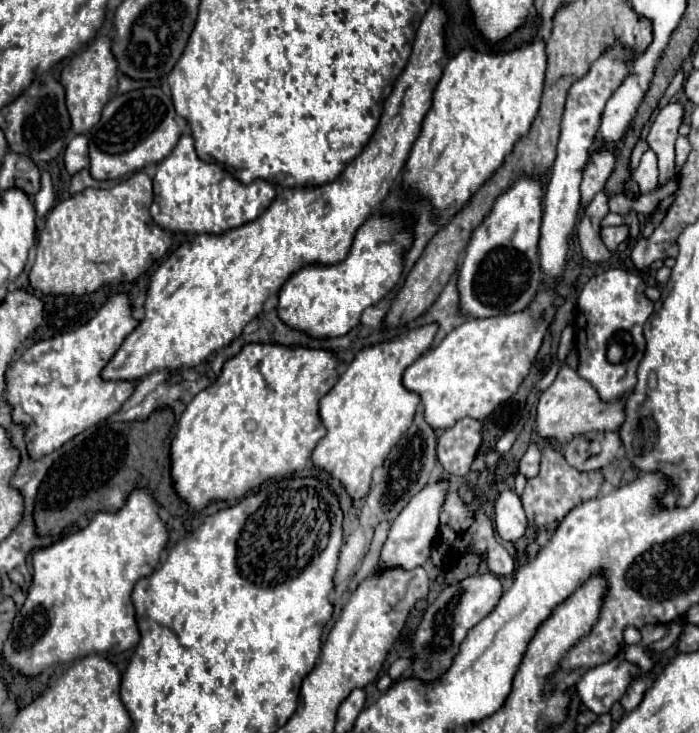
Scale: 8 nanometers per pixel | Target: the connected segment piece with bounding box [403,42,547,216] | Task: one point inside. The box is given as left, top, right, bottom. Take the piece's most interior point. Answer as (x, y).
(484, 102)

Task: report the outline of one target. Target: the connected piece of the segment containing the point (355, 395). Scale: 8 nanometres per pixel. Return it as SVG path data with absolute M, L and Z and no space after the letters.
M429 322L363 348L341 374L339 382L321 398L319 416L327 434L319 440L311 458L317 468L325 470L333 480L339 480L355 500L369 492L373 470L383 464L413 422L419 394L403 386L403 372L431 346L437 328L437 322Z

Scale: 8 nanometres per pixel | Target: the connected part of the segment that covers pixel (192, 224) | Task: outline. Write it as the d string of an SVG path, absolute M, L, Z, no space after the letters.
M183 134L177 142L177 146L171 150L167 158L157 164L157 172L153 178L153 190L155 190L155 200L151 204L151 218L155 224L163 226L169 232L211 232L211 234L221 234L223 230L231 230L237 226L243 226L251 220L255 220L275 198L275 186L269 184L267 180L253 180L251 184L239 182L229 170L221 168L219 164L205 162L197 156L195 146L193 146L193 136Z

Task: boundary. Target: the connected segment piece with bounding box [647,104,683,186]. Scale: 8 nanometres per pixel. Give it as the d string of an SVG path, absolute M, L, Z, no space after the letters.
M667 104L655 118L647 142L649 148L659 156L659 186L665 186L671 176L675 176L673 166L675 166L675 140L677 140L677 130L683 122L683 108L679 104Z

